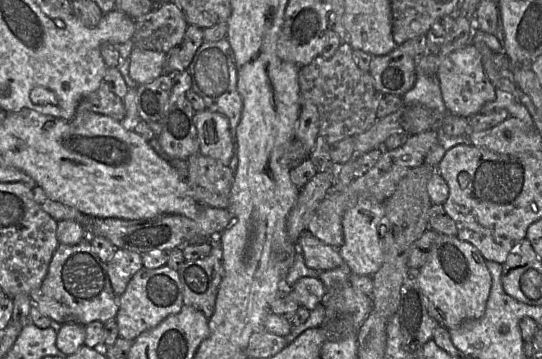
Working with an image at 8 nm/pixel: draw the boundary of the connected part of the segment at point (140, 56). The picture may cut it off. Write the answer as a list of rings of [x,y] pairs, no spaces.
[[[134,45],[129,57],[129,75],[138,85],[149,83],[163,74],[165,60],[166,53]]]

